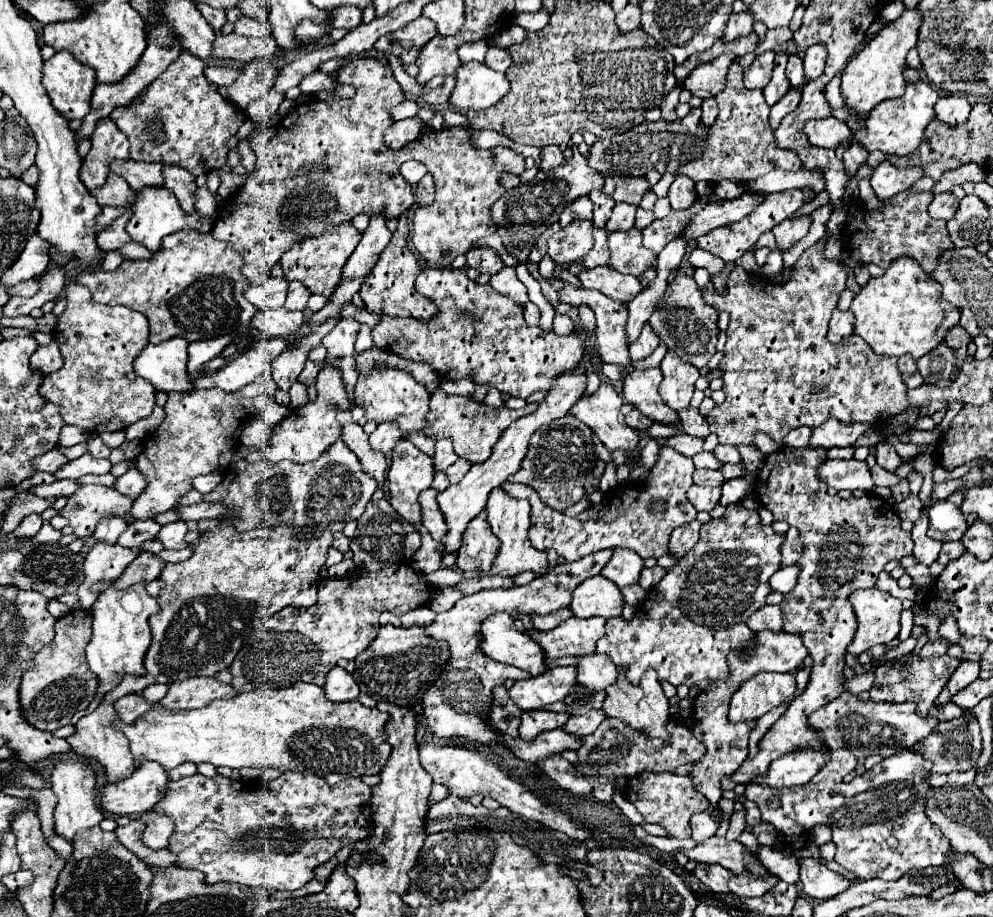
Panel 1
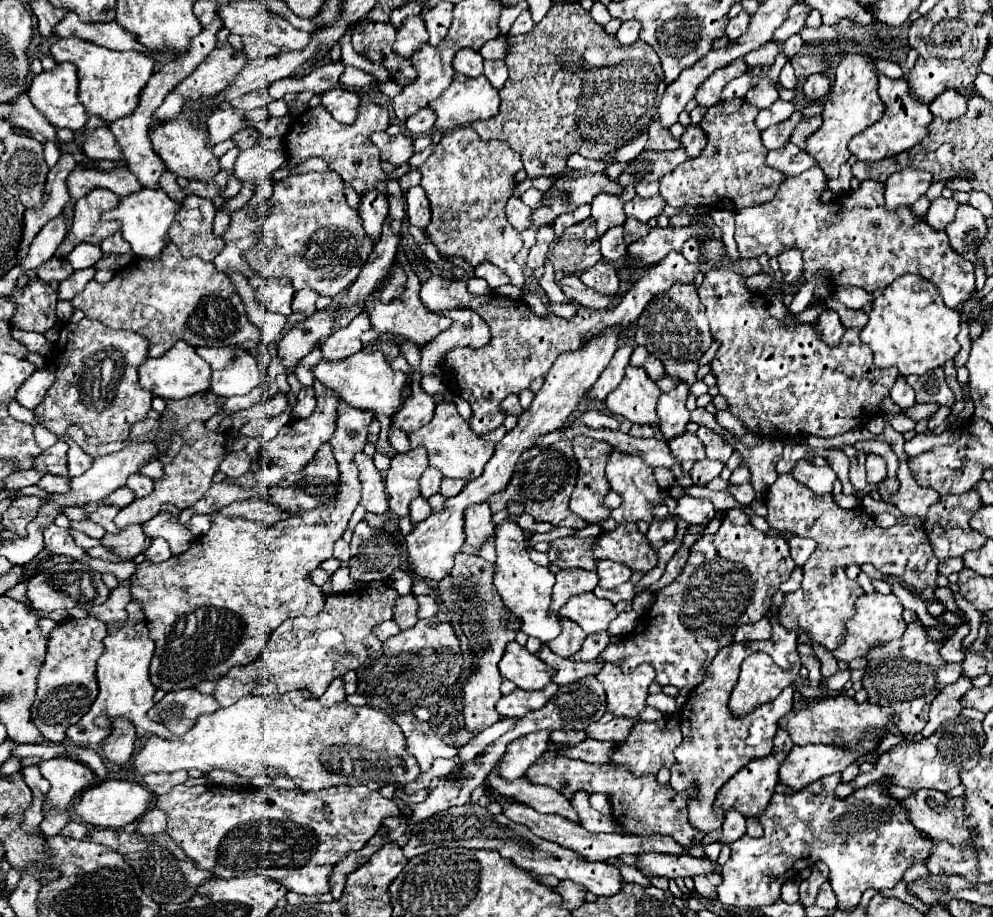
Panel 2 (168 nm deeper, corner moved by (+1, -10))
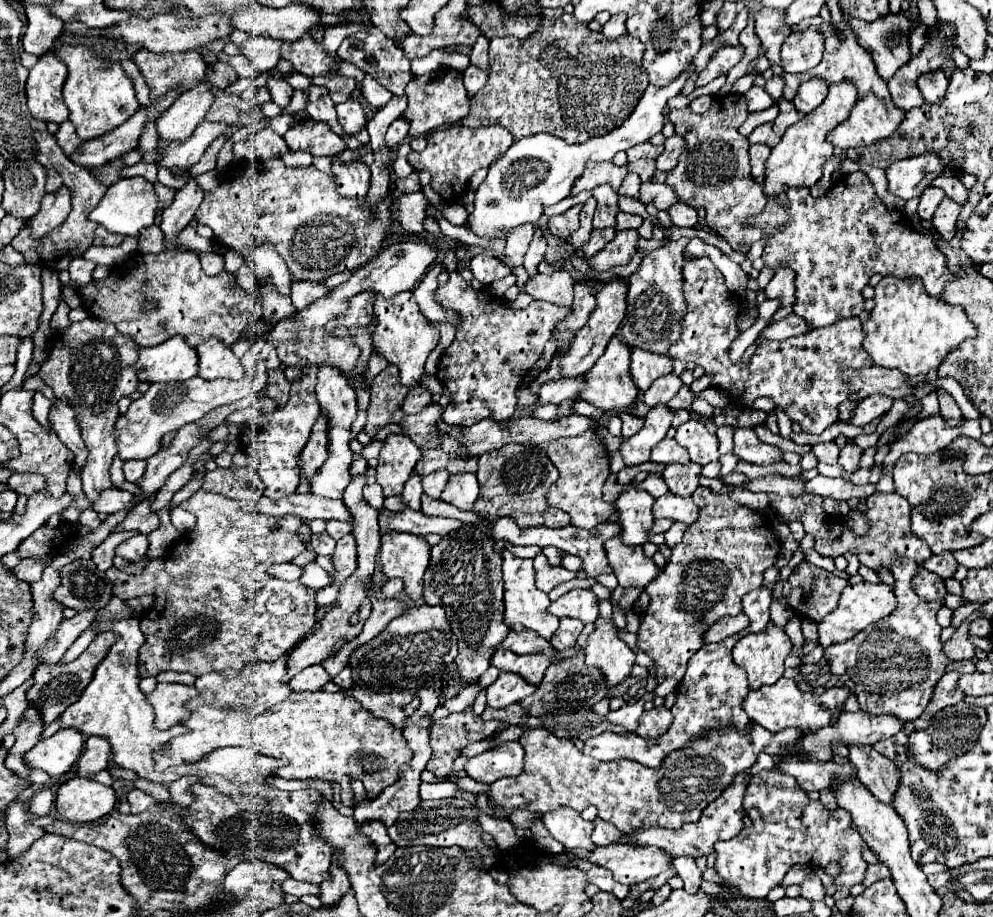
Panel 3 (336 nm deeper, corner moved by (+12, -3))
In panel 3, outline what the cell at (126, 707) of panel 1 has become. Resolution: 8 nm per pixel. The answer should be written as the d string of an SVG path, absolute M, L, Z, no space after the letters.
M90 736L86 740L84 754L78 760L78 774L84 778L90 778L100 770L106 770L108 760L110 760L110 744L106 742L106 738Z

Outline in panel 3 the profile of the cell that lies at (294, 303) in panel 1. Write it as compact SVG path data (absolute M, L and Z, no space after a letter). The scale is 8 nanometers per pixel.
M292 282L290 298L298 310L306 310L310 302L316 302L326 294L330 294L330 290L326 288L324 282Z

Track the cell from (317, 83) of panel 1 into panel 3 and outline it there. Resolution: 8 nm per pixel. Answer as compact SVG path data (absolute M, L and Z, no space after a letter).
M350 98L344 104L336 104L336 112L338 112L338 120L342 128L348 134L358 134L366 126L366 114L358 100Z

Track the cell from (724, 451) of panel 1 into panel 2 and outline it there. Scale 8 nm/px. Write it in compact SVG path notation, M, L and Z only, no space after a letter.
M703 459L703 461L697 461L691 469L691 477L693 477L693 483L695 485L707 485L711 479L719 477L719 473L723 471L723 463L721 461L709 461L709 459Z

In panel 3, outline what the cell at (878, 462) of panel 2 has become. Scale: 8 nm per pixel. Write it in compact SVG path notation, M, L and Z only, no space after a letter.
M848 442L842 450L840 450L840 456L838 456L838 464L846 470L846 472L856 472L858 470L858 460L862 456L862 450L854 444L854 442Z

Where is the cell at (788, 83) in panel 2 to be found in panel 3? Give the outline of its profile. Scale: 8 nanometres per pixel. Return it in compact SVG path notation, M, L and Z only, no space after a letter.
M772 76L772 78L766 82L766 86L764 86L764 90L766 90L776 102L782 98L782 88L784 88L784 80L782 80L780 76Z

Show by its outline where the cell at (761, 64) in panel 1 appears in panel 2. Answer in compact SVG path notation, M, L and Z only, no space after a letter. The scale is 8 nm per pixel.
M761 79L757 85L753 85L753 87L747 91L745 101L749 101L751 105L755 105L755 107L759 107L759 109L765 109L765 107L769 107L777 97L779 97L779 93L777 93L775 83L769 81L769 79Z

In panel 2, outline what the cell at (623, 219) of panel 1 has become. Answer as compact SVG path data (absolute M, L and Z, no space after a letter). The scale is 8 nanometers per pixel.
M621 225L601 235L601 253L607 261L619 261L627 255L627 243L623 241Z

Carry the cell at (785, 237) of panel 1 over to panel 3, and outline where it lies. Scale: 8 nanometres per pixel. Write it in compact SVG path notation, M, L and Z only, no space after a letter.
M786 266L776 270L774 278L770 280L770 284L768 284L766 290L764 290L766 298L780 302L780 308L790 306L790 304L796 302L794 292L796 292L796 286L794 286L794 272L792 272L790 268L786 268Z

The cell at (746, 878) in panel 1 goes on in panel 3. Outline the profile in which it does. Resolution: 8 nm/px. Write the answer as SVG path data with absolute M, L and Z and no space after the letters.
M762 770L746 788L744 810L752 826L744 828L728 842L716 844L716 872L724 878L726 886L738 886L742 896L766 898L772 888L782 884L794 864L812 868L826 868L832 862L840 864L842 872L834 880L838 888L852 888L864 880L868 864L862 860L862 848L866 842L852 830L846 810L828 810L820 800L810 800L792 776Z

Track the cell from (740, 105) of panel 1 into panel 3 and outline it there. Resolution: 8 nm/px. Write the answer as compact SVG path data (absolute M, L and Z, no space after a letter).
M740 94L718 96L712 108L704 114L694 114L690 108L670 110L670 122L678 136L688 140L688 148L680 154L672 172L654 174L654 182L664 182L692 208L706 208L706 226L724 238L736 252L748 252L750 246L762 238L758 226L750 226L748 218L756 216L766 206L762 186L750 178L748 140L738 128L748 118L746 98Z

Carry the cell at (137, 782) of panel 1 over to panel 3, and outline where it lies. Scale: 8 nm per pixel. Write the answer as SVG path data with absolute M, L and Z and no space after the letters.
M72 778L60 784L56 794L56 812L74 824L90 824L116 806L116 794L112 788L90 780L90 778Z

